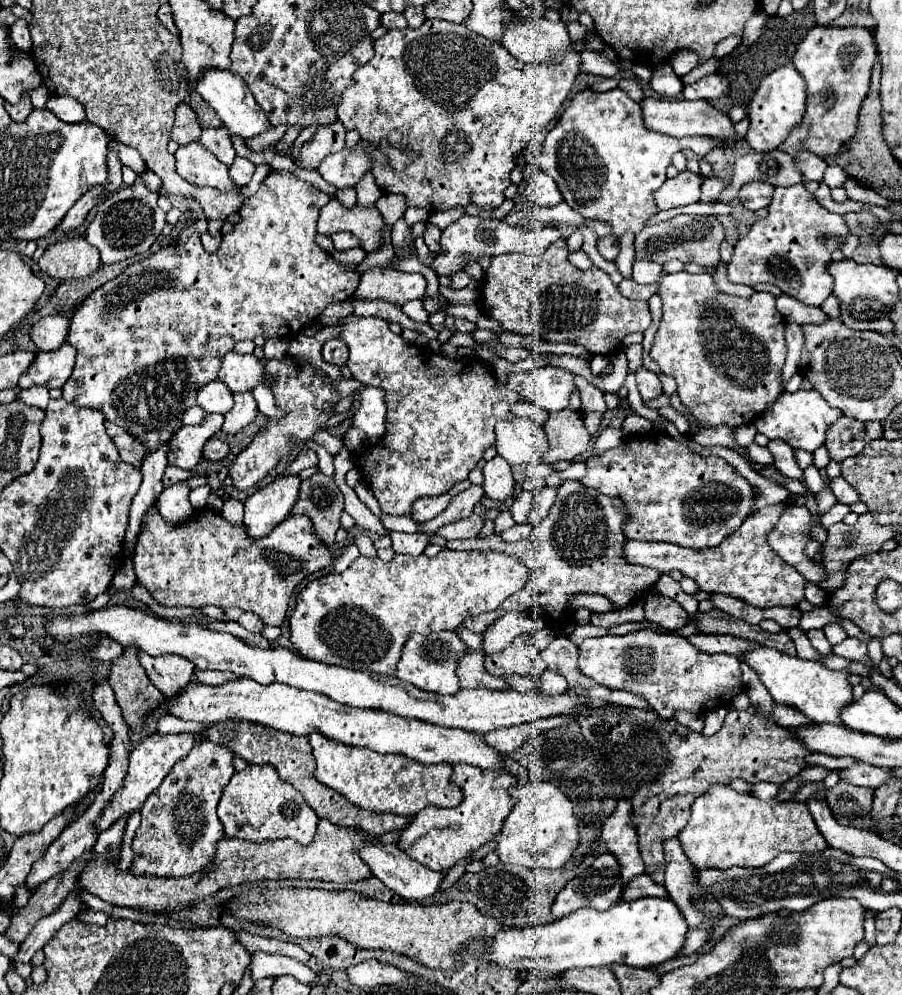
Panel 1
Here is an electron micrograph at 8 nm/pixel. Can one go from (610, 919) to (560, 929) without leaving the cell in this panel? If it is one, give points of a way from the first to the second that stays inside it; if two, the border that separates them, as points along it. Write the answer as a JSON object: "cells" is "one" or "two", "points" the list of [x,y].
{"cells":"one","points":[[585,930]]}

